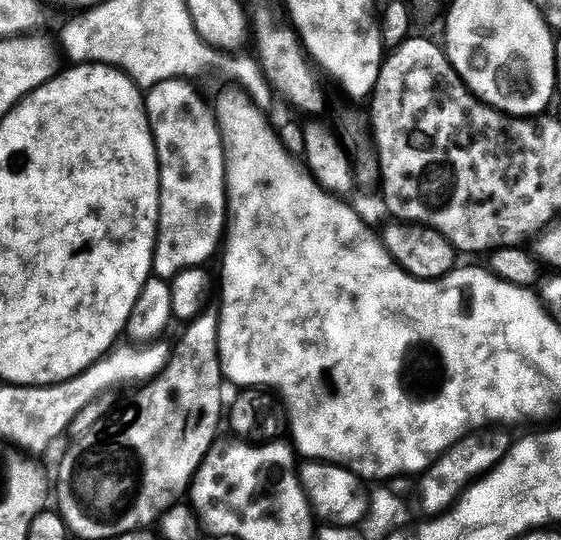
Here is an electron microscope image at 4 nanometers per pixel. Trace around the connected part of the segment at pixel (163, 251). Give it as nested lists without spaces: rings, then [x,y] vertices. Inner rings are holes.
[[[186,79],[162,81],[146,95],[150,129],[158,153],[160,166],[160,228],[156,234],[156,255],[152,258],[155,278],[171,281],[175,275],[191,267],[204,267],[212,254],[221,250],[230,223],[228,202],[228,174],[224,164],[224,139],[216,124],[216,112],[200,96],[195,82]]]

